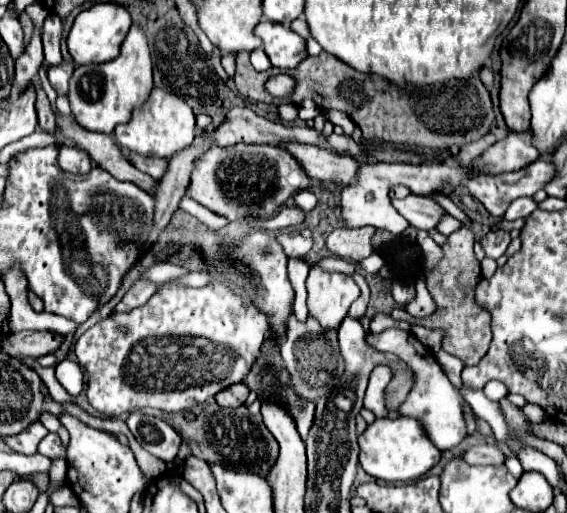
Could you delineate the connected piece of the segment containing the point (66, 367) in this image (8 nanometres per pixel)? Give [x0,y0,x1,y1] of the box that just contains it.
[56,360,82,396]

